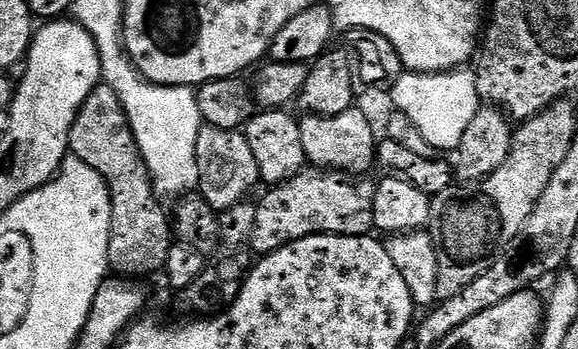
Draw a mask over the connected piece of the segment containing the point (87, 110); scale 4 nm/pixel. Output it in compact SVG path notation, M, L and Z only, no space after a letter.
M100 83L82 103L70 127L68 152L101 175L110 189L108 268L124 278L143 279L166 266L173 232L165 219L151 176L143 166L135 137L111 86Z

